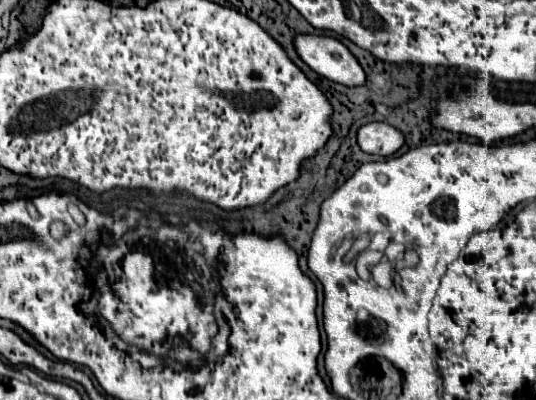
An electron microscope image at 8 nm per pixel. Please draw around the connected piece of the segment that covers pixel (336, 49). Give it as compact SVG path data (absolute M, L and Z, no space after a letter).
M298 33L298 37L294 37L294 49L312 71L330 81L348 87L364 85L366 81L366 75L356 57L330 35Z

